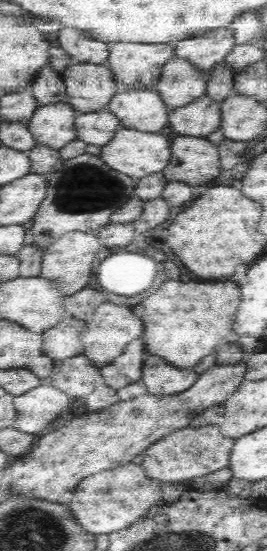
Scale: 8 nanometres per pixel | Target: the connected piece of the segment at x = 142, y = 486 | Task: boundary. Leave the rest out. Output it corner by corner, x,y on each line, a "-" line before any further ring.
136,459
80,480
70,500
71,511
88,532
109,535
133,524
148,508
160,504
160,490
162,481
149,477
140,459

